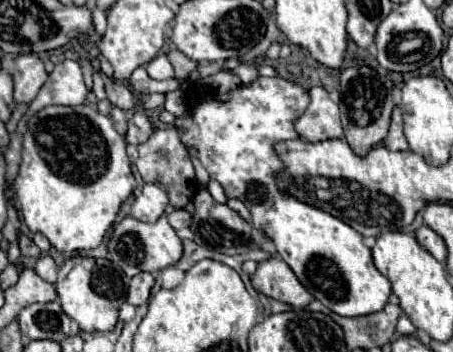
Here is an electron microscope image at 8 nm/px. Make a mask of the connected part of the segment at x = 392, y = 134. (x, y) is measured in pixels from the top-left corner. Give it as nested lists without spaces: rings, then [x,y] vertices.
[[[395,107],[395,111],[393,111],[393,121],[391,121],[391,127],[389,127],[389,135],[383,139],[383,145],[391,151],[407,151],[409,149],[409,143],[407,143],[405,133],[403,133],[403,119],[401,119],[399,107]]]

